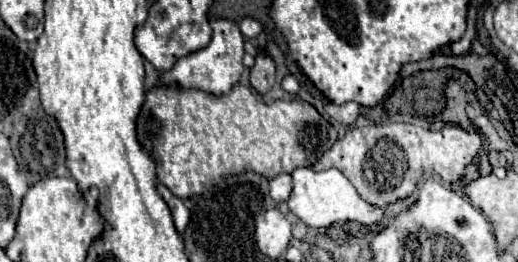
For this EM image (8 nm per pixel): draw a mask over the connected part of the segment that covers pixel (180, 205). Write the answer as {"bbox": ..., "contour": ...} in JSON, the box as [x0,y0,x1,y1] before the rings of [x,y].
{"bbox":[157,183,191,233],"contour":[[[157,183],[157,191],[159,191],[159,195],[165,199],[167,207],[171,209],[175,229],[177,229],[179,233],[183,233],[183,231],[185,231],[185,227],[187,227],[187,223],[189,223],[189,217],[191,217],[189,209],[187,209],[187,207],[185,207],[185,203],[183,203],[179,197],[175,197],[175,195],[173,195],[173,193],[163,185],[163,183]]]}

